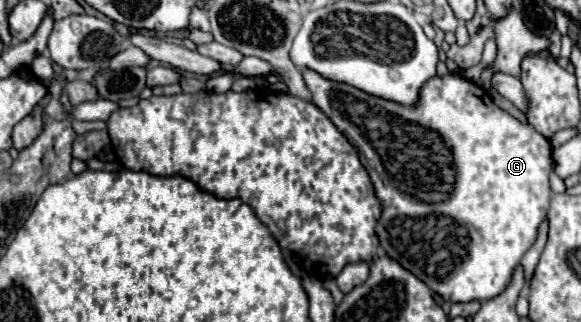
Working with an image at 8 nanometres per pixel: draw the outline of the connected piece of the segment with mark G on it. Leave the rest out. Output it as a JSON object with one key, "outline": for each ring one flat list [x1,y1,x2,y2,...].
{"outline":[[304,70,304,80,312,92,314,104,332,120,332,124,360,152,360,162,364,164,364,168,368,172,376,174,376,178,378,178,376,180,378,184,374,184,374,186,376,186,376,198,382,204,382,216,380,216,380,222,376,226,376,234,378,234,380,246,386,250,386,254,392,260,396,260,400,266,404,266,408,272,412,272,416,278,420,278,432,292,442,296,442,300,448,300,448,302,472,302,472,300,486,302,486,300,498,296,510,284,512,272,520,264,526,250,536,242,538,228,548,216,550,198,552,198,550,174,554,170,550,140,540,136,540,132,536,132,528,122,520,122,514,116,510,116,506,110,498,108,484,88,480,88,478,84,474,84,472,80,468,80,460,74,434,76,432,80,424,82,424,86,420,88,420,100,414,106,396,104,392,100,384,100,378,96,366,94,354,86,326,80,314,70]]}

